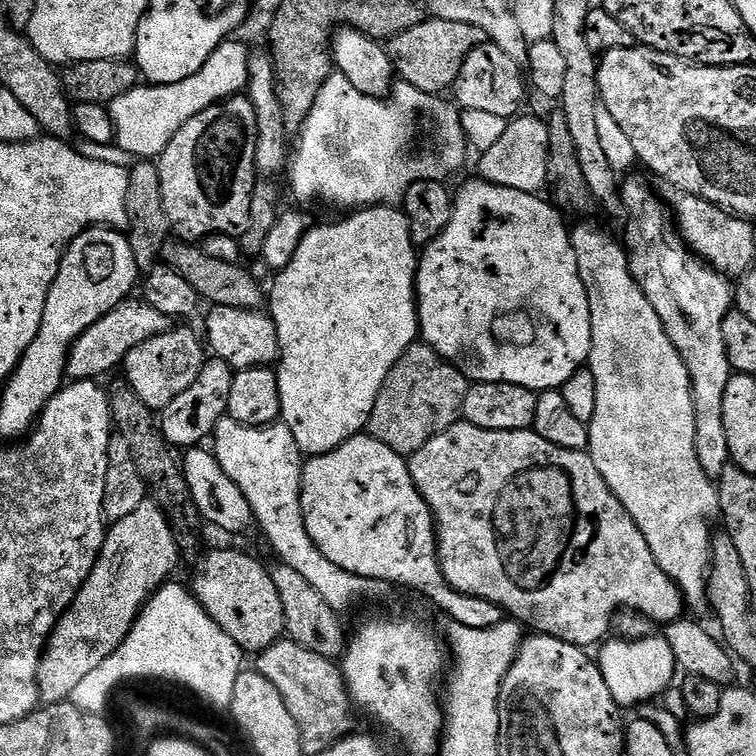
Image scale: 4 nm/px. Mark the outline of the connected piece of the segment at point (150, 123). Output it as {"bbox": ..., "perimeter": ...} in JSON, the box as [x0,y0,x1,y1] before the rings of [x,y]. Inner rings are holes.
{"bbox":[108,40,252,160],"perimeter":[[[227,40],[221,43],[201,70],[182,82],[158,86],[140,84],[121,98],[116,98],[108,106],[115,122],[115,143],[131,156],[142,160],[159,157],[173,140],[174,134],[189,121],[189,118],[196,117],[202,110],[223,99],[231,99],[232,96],[245,91],[252,54],[242,43],[234,41]]]}

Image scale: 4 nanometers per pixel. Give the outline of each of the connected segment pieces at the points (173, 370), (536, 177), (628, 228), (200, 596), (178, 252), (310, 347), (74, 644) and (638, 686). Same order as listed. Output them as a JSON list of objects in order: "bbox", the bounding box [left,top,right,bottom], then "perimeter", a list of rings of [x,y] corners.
[{"bbox":[122,326,206,410],"perimeter":[[[184,326],[173,327],[166,334],[142,342],[142,346],[134,346],[122,365],[123,379],[128,381],[134,394],[154,410],[163,410],[178,398],[178,394],[190,390],[190,386],[194,386],[194,378],[198,378],[206,363],[206,348],[201,337],[199,340],[190,329],[180,327]]]},{"bbox":[479,114,548,193],"perimeter":[[[521,114],[506,126],[506,134],[502,134],[495,146],[490,146],[479,157],[479,179],[489,180],[492,184],[506,186],[510,190],[539,193],[548,183],[548,126],[543,119]]]},{"bbox":[622,179,734,478],"perimeter":[[[625,179],[622,195],[628,216],[623,236],[628,265],[638,286],[650,298],[650,306],[662,318],[662,326],[690,374],[698,462],[708,477],[719,478],[730,462],[726,422],[722,422],[722,398],[726,398],[726,386],[734,373],[722,338],[722,322],[734,304],[733,285],[684,243],[669,209],[660,205],[646,181]]]},{"bbox":[190,548,285,653],"perimeter":[[[224,548],[221,552],[210,553],[197,566],[196,581],[190,584],[190,588],[206,614],[210,614],[210,618],[214,618],[214,622],[218,622],[218,626],[222,626],[222,630],[226,630],[245,653],[265,652],[285,635],[282,600],[278,598],[271,571],[244,552]]]},{"bbox":[162,242,265,312],"perimeter":[[[169,242],[165,244],[162,262],[170,270],[174,270],[174,274],[182,274],[182,278],[186,278],[186,283],[200,295],[201,301],[208,303],[209,300],[209,305],[218,308],[230,306],[238,310],[255,312],[261,307],[260,303],[263,300],[265,303],[265,289],[251,276],[249,269],[243,263],[217,262],[215,258],[209,258],[204,253],[203,247],[195,243]]]},{"bbox":[270,207,420,457],"perimeter":[[[363,207],[344,214],[341,220],[332,220],[329,224],[320,224],[317,228],[309,227],[300,237],[298,250],[294,250],[294,258],[286,267],[279,269],[276,281],[273,279],[270,288],[270,315],[278,330],[280,343],[280,359],[275,369],[280,391],[280,410],[282,422],[294,434],[294,442],[298,442],[301,453],[305,457],[324,456],[338,446],[342,446],[351,436],[361,435],[367,429],[368,419],[372,417],[374,402],[382,390],[382,382],[386,382],[386,374],[402,358],[402,354],[414,343],[417,343],[420,321],[416,314],[416,269],[418,252],[410,238],[408,219],[399,207]]]},{"bbox":[36,498,182,705],"perimeter":[[[151,498],[145,499],[134,514],[107,529],[94,570],[90,570],[74,602],[64,611],[44,645],[36,681],[45,705],[67,701],[78,682],[85,680],[86,674],[98,670],[98,666],[118,650],[140,617],[140,609],[171,577],[168,575],[175,570],[179,560],[182,560],[182,553],[176,545],[172,527],[168,525],[164,511]]]},{"bbox":[598,634,678,709],"perimeter":[[[653,634],[644,640],[612,639],[599,649],[601,652],[598,655],[600,673],[602,678],[606,678],[606,686],[610,686],[610,694],[614,694],[617,704],[625,709],[632,708],[635,704],[651,705],[656,702],[651,700],[658,699],[678,675],[674,653],[663,635]]]}]

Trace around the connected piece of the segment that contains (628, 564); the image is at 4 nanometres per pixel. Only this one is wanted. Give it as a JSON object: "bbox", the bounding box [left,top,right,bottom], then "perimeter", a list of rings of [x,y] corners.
{"bbox":[407,422,686,650],"perimeter":[[[457,422],[452,434],[444,433],[444,438],[437,436],[430,438],[430,442],[426,442],[422,450],[407,457],[407,461],[410,478],[414,478],[414,486],[428,503],[432,518],[436,521],[436,553],[440,556],[440,569],[449,588],[453,588],[454,591],[464,596],[477,596],[486,602],[498,605],[511,619],[533,633],[562,638],[562,642],[570,642],[585,650],[591,649],[591,644],[599,645],[609,635],[608,628],[610,632],[618,610],[636,612],[651,620],[656,626],[672,624],[685,615],[686,601],[680,592],[680,587],[658,566],[656,559],[650,554],[650,546],[646,546],[646,538],[642,530],[638,530],[634,518],[626,514],[626,510],[620,505],[615,494],[606,486],[602,474],[598,474],[598,466],[594,466],[587,451],[562,450],[562,446],[554,446],[546,442],[546,438],[531,430],[513,432],[482,430],[467,422]]]}

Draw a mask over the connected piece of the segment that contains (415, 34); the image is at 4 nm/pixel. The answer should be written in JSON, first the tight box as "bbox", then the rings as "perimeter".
{"bbox":[386,18,485,94],"perimeter":[[[425,18],[421,24],[409,32],[387,41],[386,51],[392,59],[393,73],[418,90],[444,94],[455,85],[462,70],[462,62],[478,45],[485,43],[484,31],[466,22],[446,22],[435,18]]]}

